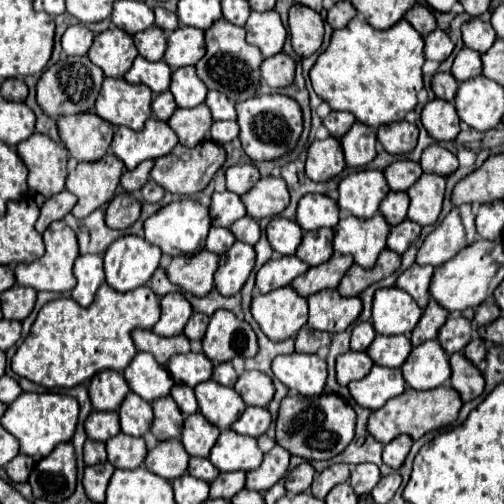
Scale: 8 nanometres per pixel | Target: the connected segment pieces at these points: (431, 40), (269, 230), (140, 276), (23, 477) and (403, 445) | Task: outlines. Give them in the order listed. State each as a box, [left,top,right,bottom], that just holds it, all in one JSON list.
[[424,28,454,62],[266,218,302,254],[104,236,160,292],[6,454,34,482],[382,436,412,470]]

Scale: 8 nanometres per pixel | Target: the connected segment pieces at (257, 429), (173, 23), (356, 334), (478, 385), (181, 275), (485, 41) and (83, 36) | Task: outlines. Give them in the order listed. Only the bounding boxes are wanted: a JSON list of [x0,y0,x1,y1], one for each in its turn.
[[230,406,270,438],[154,8,178,32],[350,322,376,352],[450,352,484,402],[166,250,220,296],[462,18,496,54],[62,24,94,56]]

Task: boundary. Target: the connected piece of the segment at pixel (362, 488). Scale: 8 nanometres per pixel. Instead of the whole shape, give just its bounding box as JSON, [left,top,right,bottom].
[350,464,380,496]

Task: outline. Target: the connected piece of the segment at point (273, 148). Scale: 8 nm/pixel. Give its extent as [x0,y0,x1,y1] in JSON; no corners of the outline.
[236,94,302,160]

